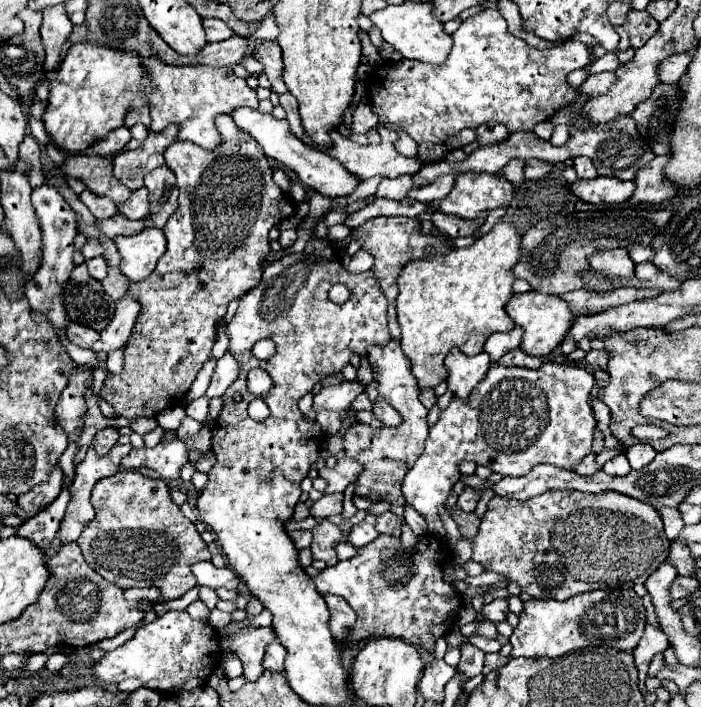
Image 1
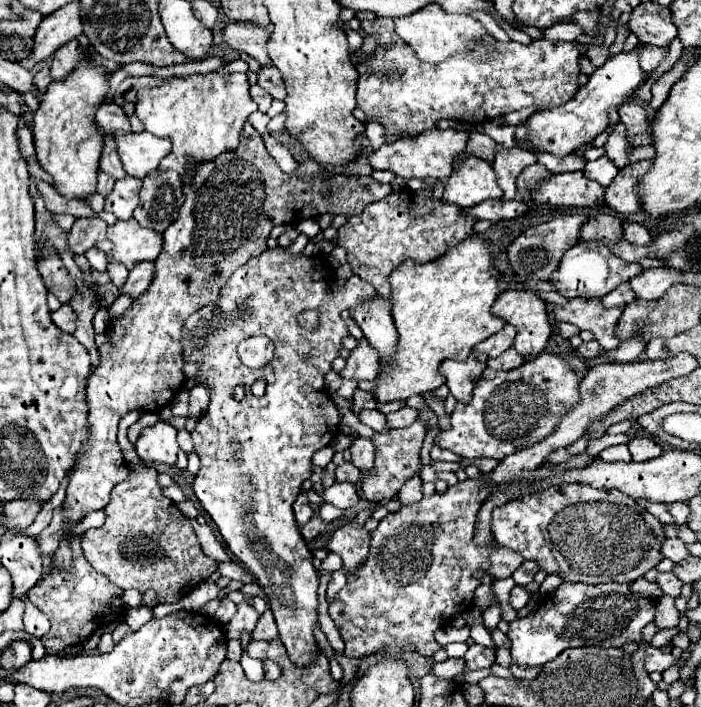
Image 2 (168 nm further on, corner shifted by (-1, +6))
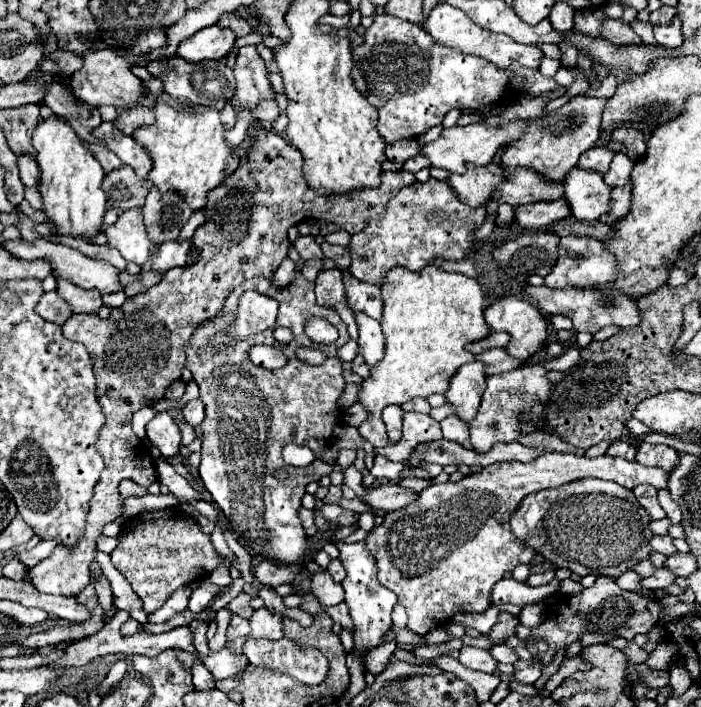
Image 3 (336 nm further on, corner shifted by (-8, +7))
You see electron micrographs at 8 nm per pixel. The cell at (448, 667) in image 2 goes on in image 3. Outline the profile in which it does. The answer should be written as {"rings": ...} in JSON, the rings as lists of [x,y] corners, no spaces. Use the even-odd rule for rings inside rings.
{"rings":[[[464,646],[460,650],[460,664],[464,664],[466,668],[472,668],[472,670],[488,672],[488,674],[492,674],[496,670],[496,666],[498,666],[496,658],[488,650],[468,648],[468,646]]]}

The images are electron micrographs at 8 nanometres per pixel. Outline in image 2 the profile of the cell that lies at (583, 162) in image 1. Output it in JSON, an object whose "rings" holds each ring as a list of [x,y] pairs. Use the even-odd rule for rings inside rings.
{"rings":[[[599,157],[597,161],[589,161],[589,163],[585,165],[585,169],[583,169],[585,177],[601,183],[603,187],[607,187],[607,185],[613,181],[613,177],[617,175],[617,171],[619,171],[619,169],[617,169],[607,157]]]}

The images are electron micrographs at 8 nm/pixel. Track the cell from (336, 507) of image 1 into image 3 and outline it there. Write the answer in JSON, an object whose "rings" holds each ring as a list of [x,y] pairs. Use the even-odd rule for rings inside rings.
{"rings":[[[382,484],[378,488],[366,490],[366,504],[374,508],[382,508],[382,510],[400,510],[412,504],[416,496],[420,496],[420,492],[408,490],[400,484]]]}

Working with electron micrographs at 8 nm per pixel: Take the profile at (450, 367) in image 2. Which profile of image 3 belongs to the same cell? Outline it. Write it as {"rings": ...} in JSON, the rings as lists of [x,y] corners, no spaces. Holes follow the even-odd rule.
{"rings":[[[470,362],[452,376],[450,388],[444,396],[446,402],[454,408],[454,414],[462,422],[470,422],[478,412],[484,388],[486,388],[484,364]]]}

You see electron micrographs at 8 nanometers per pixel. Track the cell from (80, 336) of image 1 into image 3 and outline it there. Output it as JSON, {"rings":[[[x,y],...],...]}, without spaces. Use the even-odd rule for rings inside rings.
{"rings":[[[44,292],[40,302],[36,304],[36,314],[48,322],[62,326],[72,316],[72,310],[66,300],[62,300],[56,292]]]}

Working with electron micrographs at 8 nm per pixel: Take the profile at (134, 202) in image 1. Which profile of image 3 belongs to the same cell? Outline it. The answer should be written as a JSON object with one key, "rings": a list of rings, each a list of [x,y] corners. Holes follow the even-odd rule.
{"rings":[[[126,164],[118,170],[112,170],[104,176],[102,182],[104,194],[108,198],[108,206],[116,210],[130,210],[130,208],[142,208],[146,194],[152,188],[152,182],[140,180],[132,168]]]}

